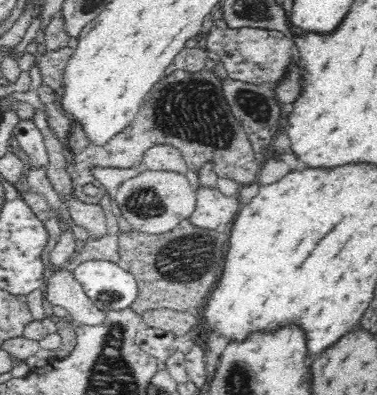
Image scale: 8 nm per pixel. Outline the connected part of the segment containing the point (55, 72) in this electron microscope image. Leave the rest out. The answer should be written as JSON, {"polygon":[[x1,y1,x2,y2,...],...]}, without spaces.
{"polygon":[[68,46,52,48,52,50,46,48,46,51,42,52,42,54,36,52,27,58,40,70,43,83,58,91,66,58,72,52,73,49]]}

